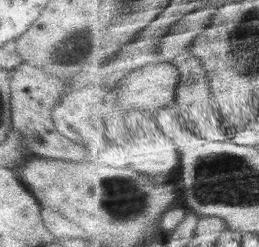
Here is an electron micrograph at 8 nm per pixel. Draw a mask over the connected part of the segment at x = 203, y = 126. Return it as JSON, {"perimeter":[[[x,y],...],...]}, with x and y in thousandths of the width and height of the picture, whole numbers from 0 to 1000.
{"perimeter":[[[741,190],[722,194],[722,206],[664,251],[699,287],[703,336],[687,352],[687,401],[676,429],[710,502],[761,551],[819,571],[873,571],[876,522],[861,510],[846,445],[826,417],[819,340],[811,340],[819,320],[792,259],[761,235],[761,223],[745,223]]]}

